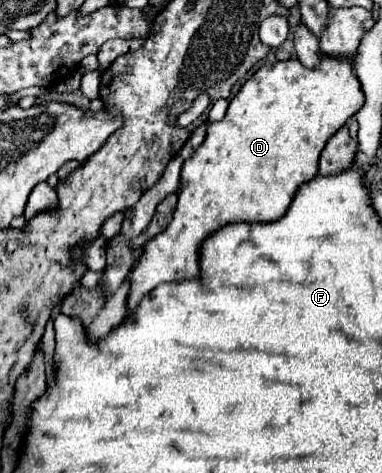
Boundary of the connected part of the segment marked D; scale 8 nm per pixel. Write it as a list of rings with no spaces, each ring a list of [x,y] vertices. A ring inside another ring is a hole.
[[[323,54],[321,64],[315,70],[305,68],[299,60],[263,64],[229,102],[225,118],[209,126],[205,142],[195,150],[193,158],[183,164],[179,184],[181,194],[173,220],[143,246],[129,276],[131,288],[127,296],[127,316],[133,314],[141,298],[161,282],[201,278],[201,244],[219,228],[237,222],[275,222],[285,216],[299,186],[317,174],[319,152],[325,142],[363,106],[363,100],[351,62],[341,62]]]

